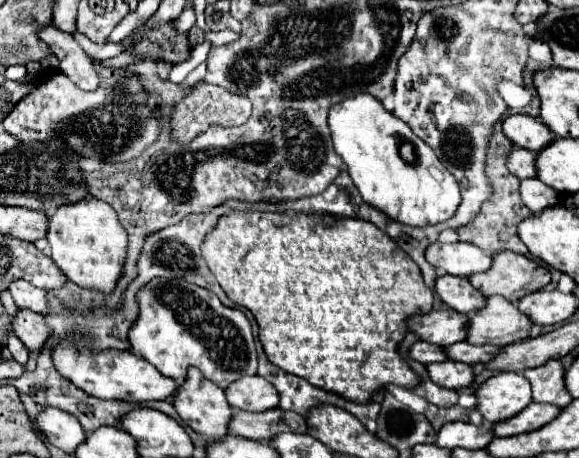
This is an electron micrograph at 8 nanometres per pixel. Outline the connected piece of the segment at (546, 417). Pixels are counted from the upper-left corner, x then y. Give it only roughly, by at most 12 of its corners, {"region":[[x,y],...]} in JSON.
{"region":[[532,402],[514,418],[492,424],[498,436],[518,436],[546,426],[558,406]]}

